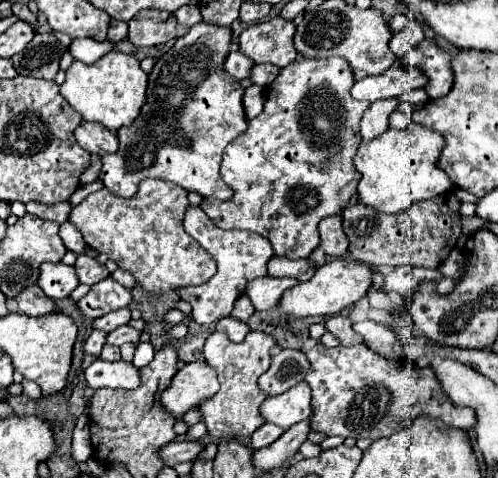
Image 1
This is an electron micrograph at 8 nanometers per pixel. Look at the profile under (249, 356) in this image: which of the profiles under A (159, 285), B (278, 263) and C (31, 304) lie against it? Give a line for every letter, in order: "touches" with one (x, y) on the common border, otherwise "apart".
A: apart
B: apart
C: apart

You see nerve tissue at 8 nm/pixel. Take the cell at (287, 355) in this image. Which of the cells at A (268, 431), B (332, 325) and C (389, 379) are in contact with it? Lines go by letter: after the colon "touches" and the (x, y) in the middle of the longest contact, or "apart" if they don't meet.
A: apart
B: apart
C: touches (308, 366)

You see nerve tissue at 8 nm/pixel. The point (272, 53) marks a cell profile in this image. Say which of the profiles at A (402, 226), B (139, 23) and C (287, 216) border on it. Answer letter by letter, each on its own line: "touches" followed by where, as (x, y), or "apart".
A: apart
B: apart
C: touches (290, 63)

